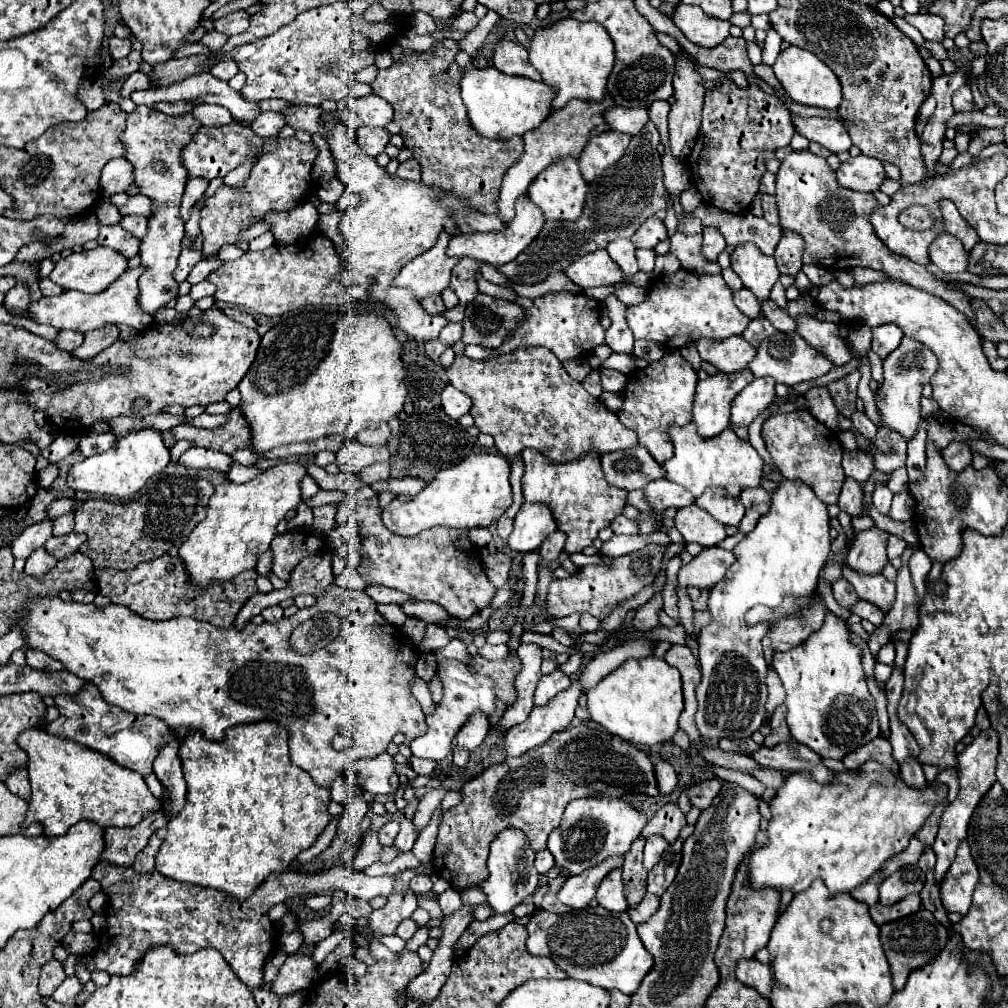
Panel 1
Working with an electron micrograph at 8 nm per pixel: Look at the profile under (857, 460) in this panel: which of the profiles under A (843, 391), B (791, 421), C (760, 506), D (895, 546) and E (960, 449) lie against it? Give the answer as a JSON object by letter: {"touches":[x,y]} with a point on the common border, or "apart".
{"A":"apart","B":{"touches":[842,466]},"C":"apart","D":"apart","E":"apart"}

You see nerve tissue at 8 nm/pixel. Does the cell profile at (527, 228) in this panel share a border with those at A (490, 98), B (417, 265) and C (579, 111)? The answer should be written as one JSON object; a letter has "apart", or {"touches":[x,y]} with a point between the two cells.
{"A":"apart","B":{"touches":[446,251]},"C":{"touches":[514,208]}}

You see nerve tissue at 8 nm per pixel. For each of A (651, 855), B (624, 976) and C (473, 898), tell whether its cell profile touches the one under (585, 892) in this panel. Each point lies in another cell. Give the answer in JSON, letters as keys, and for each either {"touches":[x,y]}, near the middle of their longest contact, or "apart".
{"A":"apart","B":{"touches":[581,908]},"C":"apart"}

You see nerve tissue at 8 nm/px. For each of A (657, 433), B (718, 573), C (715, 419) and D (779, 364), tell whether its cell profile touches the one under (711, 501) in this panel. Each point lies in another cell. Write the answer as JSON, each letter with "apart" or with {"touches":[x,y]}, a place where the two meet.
{"A":"apart","B":"apart","C":"apart","D":"apart"}

